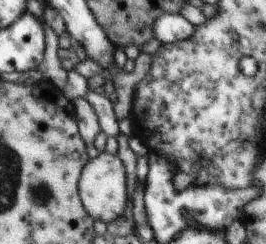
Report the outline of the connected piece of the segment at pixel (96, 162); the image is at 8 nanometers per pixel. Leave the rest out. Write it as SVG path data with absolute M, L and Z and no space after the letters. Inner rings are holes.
M103 150L90 158L80 174L78 194L84 209L93 220L107 224L118 219L130 202L126 191L126 174L119 157Z

